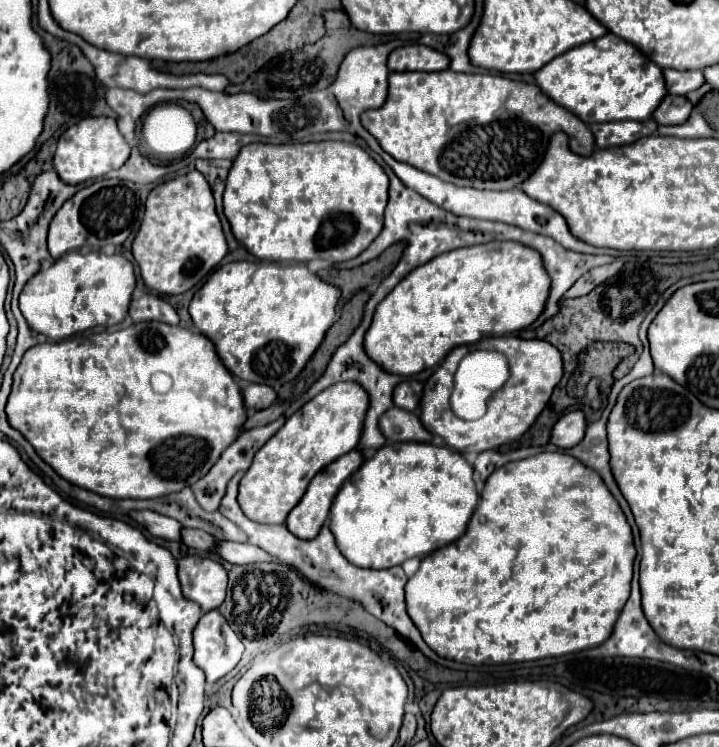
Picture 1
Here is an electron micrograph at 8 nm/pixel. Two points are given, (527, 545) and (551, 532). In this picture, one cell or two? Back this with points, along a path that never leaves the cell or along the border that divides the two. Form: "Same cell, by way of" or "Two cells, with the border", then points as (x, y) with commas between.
Same cell, by way of (539, 536)

